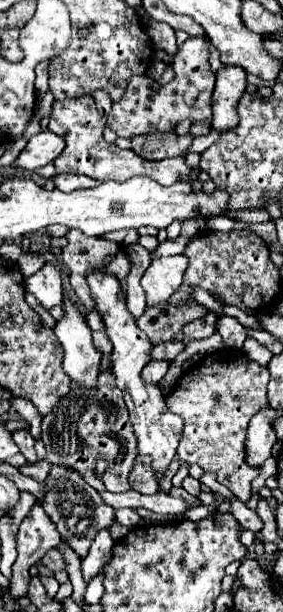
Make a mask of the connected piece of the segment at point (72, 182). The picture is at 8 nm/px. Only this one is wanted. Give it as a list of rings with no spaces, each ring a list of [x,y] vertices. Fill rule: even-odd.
[[[55,175],[53,181],[55,181],[55,187],[61,189],[63,193],[71,193],[75,189],[87,189],[87,187],[99,185],[95,179],[89,179],[87,175]]]

